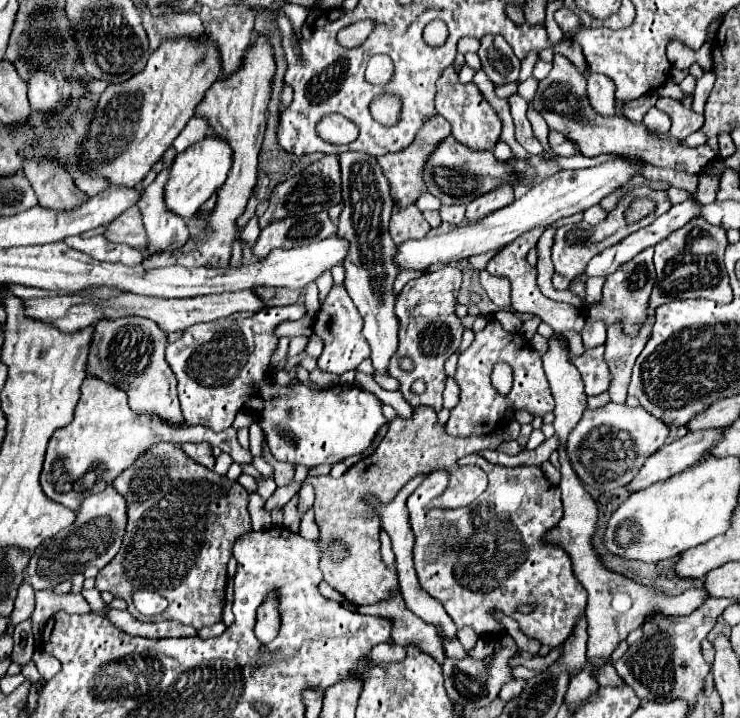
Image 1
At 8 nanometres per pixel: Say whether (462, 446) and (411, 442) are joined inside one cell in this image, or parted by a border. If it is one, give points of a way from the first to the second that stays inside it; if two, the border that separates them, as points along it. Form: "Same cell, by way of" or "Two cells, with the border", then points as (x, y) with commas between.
Same cell, by way of (428, 442)

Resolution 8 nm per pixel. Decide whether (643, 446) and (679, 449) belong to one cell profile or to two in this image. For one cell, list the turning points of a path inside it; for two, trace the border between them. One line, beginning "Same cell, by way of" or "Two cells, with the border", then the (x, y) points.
Two cells, with the border (626, 487), (636, 477), (644, 462), (647, 462), (647, 459), (652, 457), (652, 454), (655, 454), (665, 445)

